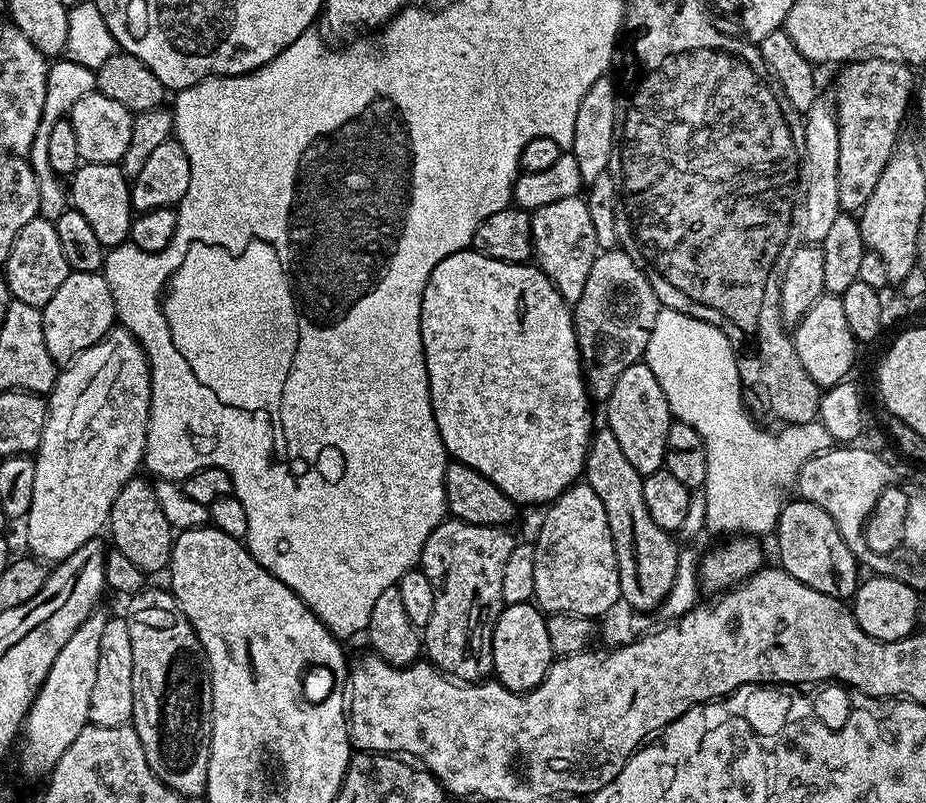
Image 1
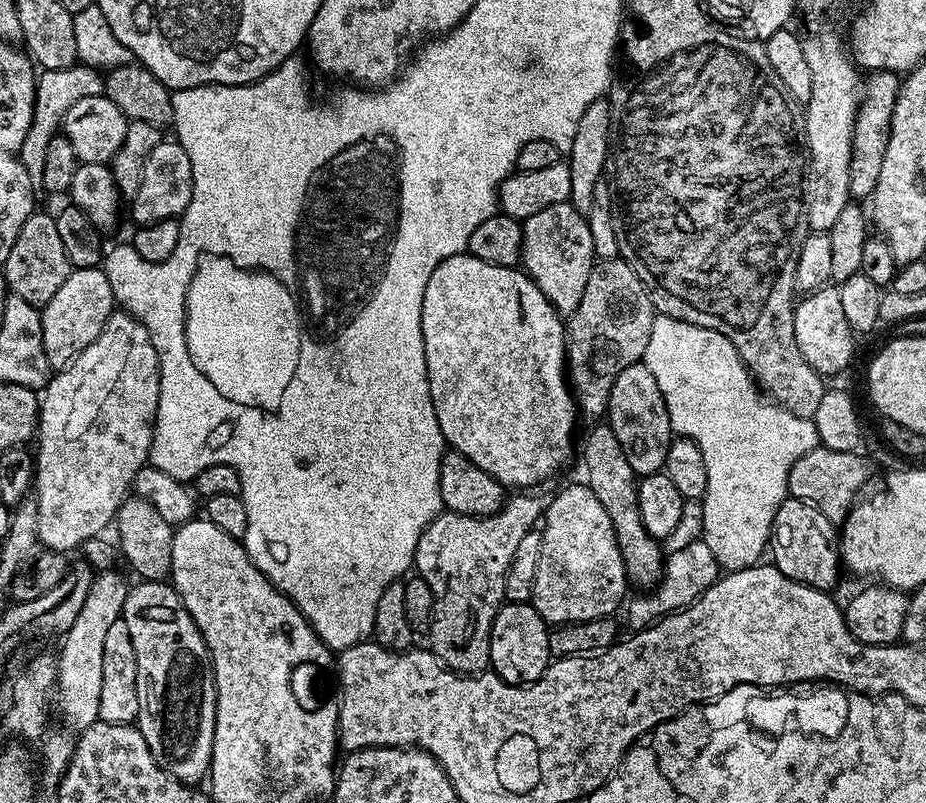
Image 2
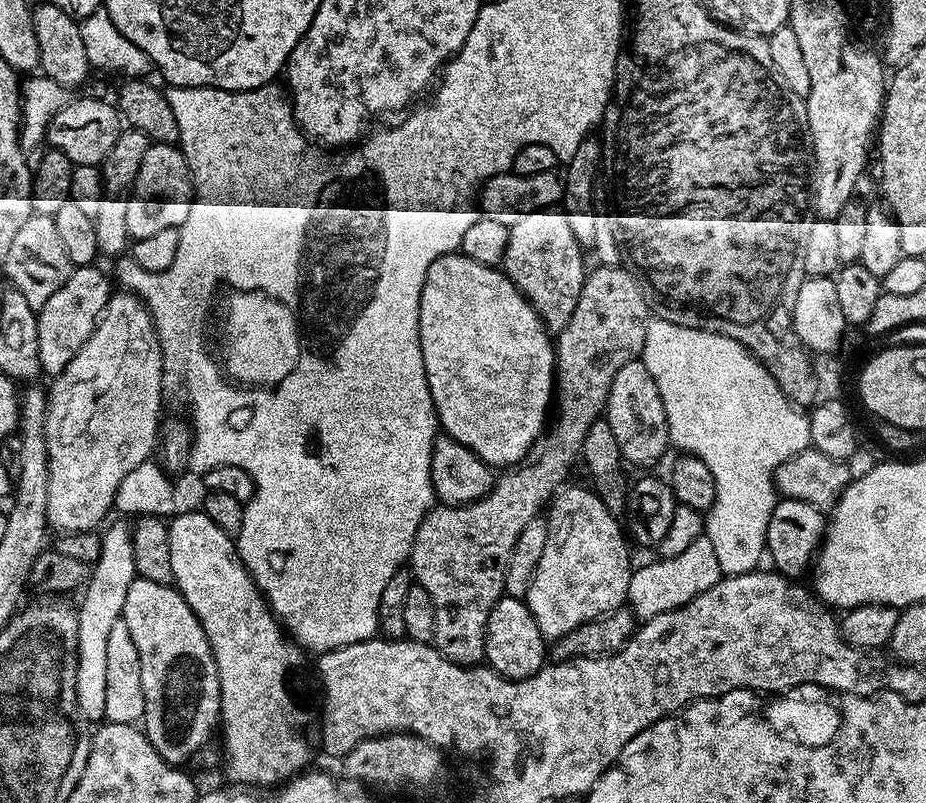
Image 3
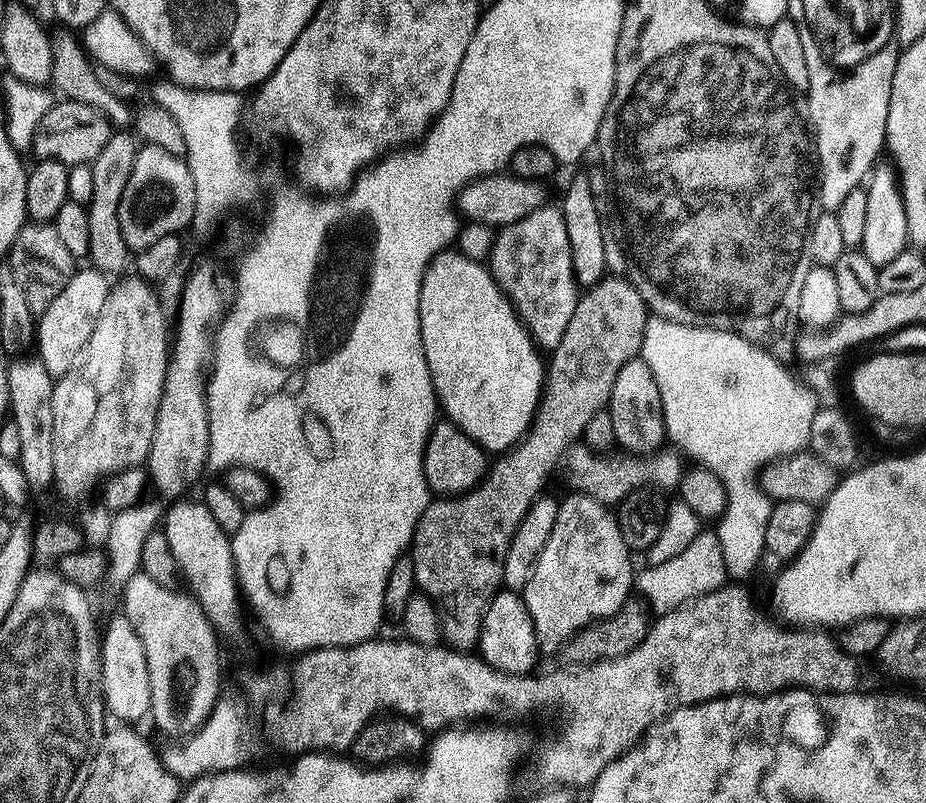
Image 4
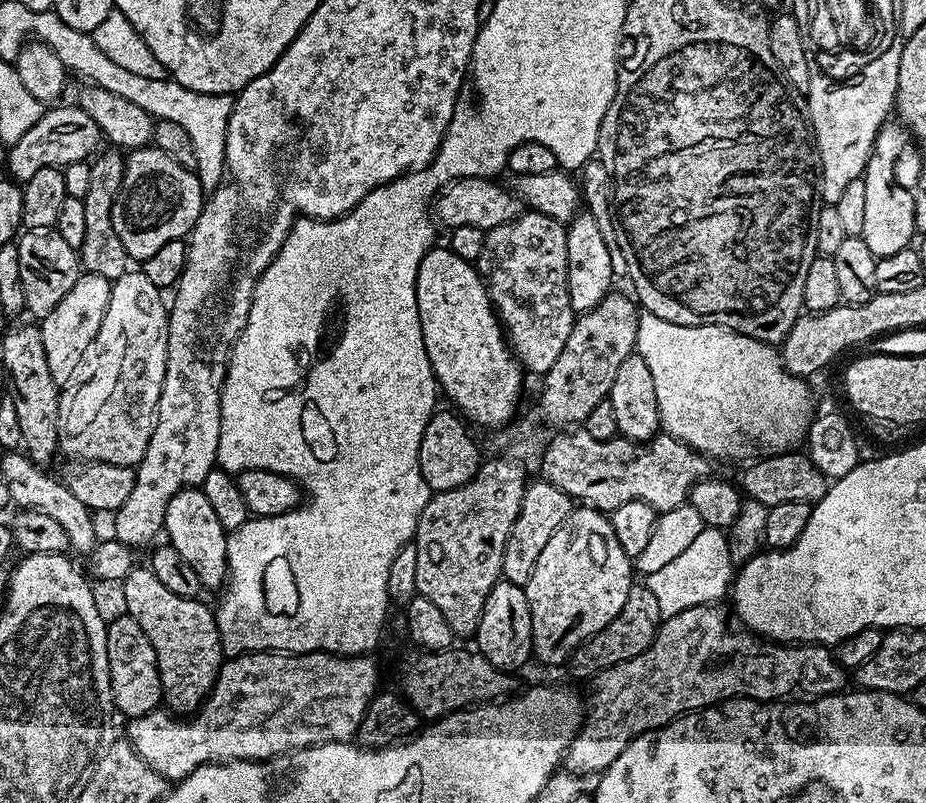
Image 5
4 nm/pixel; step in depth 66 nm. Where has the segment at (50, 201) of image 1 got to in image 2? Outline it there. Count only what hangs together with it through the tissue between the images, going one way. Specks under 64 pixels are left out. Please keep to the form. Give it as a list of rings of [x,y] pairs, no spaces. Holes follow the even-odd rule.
[[[79,62],[70,65],[69,68],[46,69],[39,73],[33,121],[30,122],[30,128],[19,154],[19,160],[34,185],[40,186],[43,182],[46,150],[49,148],[50,140],[61,131],[66,110],[70,110],[70,106],[74,106],[78,98],[104,95],[104,79],[101,69],[91,68]]]

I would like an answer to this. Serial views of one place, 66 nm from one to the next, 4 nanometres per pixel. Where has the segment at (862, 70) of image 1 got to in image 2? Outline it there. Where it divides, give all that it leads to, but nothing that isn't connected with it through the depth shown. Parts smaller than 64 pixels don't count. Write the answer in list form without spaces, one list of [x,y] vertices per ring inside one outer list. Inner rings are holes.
[[[873,71],[871,73],[872,76],[863,81],[862,84],[862,95],[860,98],[860,106],[856,110],[856,121],[854,122],[854,130],[852,131],[852,153],[850,154],[850,184],[849,184],[849,190],[848,195],[852,198],[860,198],[856,196],[864,196],[864,198],[871,197],[872,191],[874,190],[874,186],[878,186],[878,173],[882,170],[882,158],[886,158],[886,142],[888,141],[888,135],[890,134],[890,118],[894,114],[894,102],[898,98],[898,90],[900,89],[900,82],[901,77],[897,75],[895,72],[878,72]]]

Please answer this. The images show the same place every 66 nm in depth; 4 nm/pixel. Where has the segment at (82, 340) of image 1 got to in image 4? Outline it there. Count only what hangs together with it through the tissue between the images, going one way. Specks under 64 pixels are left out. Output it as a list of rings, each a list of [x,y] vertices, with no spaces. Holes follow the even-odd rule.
[[[94,267],[83,268],[73,272],[70,282],[62,286],[58,298],[54,298],[54,302],[50,302],[50,306],[46,306],[46,310],[38,317],[34,348],[42,366],[46,366],[54,378],[64,376],[76,367],[84,355],[84,347],[90,342],[90,334],[94,334],[94,326],[98,326],[102,306],[106,306],[109,277]]]

